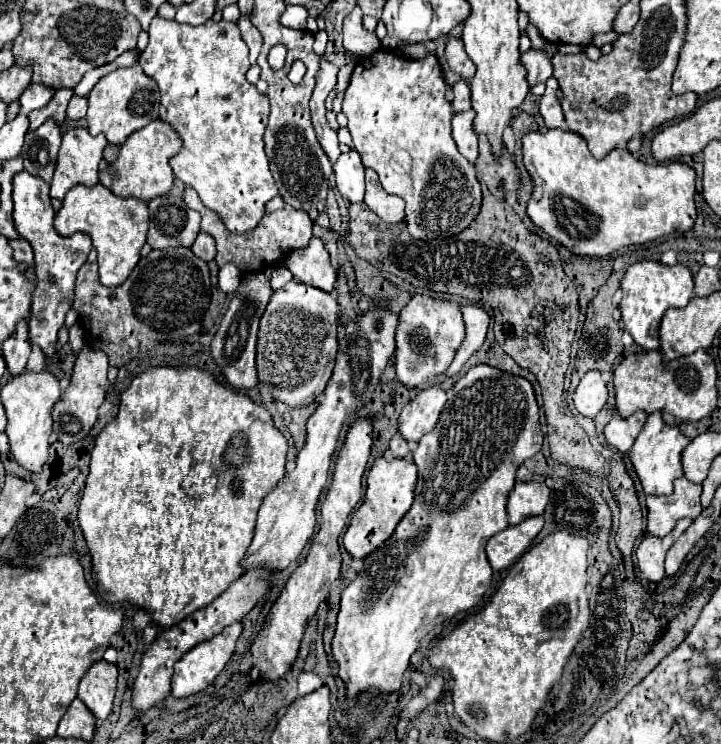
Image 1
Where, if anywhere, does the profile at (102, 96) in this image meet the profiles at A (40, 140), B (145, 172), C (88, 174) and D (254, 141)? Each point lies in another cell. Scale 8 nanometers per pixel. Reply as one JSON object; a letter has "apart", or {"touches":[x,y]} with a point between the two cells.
{"A":"apart","B":{"touches":[138,129]},"C":{"touches":[97,135]},"D":{"touches":[155,83]}}

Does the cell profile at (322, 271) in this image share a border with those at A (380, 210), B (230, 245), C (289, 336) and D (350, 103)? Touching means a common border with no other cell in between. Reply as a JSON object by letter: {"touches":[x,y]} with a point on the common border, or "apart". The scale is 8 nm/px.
{"A":"apart","B":{"touches":[299,248]},"C":{"touches":[314,286]},"D":"apart"}

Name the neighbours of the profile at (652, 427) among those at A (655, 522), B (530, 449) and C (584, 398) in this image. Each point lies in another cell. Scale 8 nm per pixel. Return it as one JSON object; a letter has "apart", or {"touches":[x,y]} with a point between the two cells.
{"A":{"touches":[670,493]},"B":"apart","C":"apart"}

